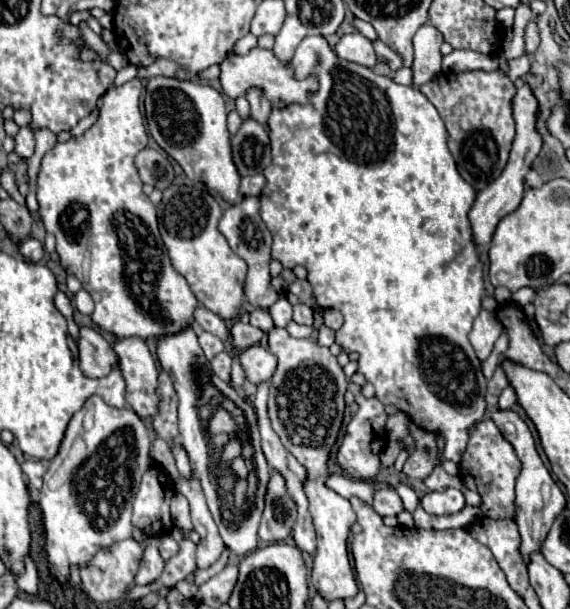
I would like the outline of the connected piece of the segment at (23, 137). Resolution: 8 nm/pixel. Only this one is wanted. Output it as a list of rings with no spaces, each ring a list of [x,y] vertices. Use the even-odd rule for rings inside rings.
[[[20,127],[18,135],[16,135],[16,155],[22,159],[30,159],[34,153],[34,133],[30,131],[30,127]]]

